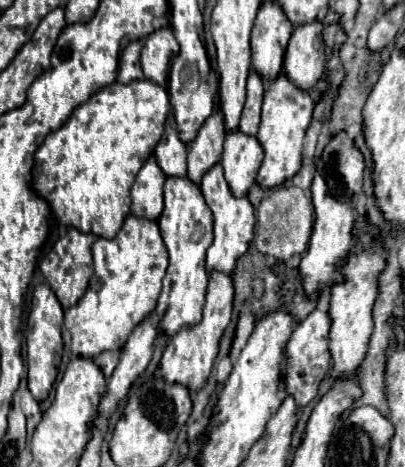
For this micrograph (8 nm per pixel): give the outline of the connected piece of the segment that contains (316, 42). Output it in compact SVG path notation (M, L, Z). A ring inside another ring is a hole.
M323 20L297 26L291 34L285 50L283 70L285 74L307 92L313 92L313 84L325 72L325 42L323 42Z

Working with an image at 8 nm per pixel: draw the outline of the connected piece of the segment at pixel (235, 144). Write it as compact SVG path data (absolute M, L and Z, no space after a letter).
M241 130L229 132L225 136L221 164L225 170L225 180L235 196L245 196L255 184L263 154L265 152L255 136L243 134Z

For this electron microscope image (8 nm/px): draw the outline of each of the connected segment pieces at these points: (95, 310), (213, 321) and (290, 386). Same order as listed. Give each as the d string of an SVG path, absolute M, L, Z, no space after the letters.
M129 214L113 240L99 238L93 244L95 274L85 296L64 311L64 345L83 358L95 358L105 350L121 350L129 332L155 310L167 266L169 256L157 222Z
M213 270L209 274L209 288L207 288L207 302L203 306L203 320L199 324L181 328L175 336L169 338L167 348L161 358L161 372L165 380L171 384L185 384L189 390L199 390L205 380L209 378L213 360L219 350L219 340L229 326L231 320L231 308L233 308L233 276Z
M313 310L305 320L301 320L287 344L287 392L295 396L297 406L307 406L319 390L319 382L325 378L325 374L331 368L331 354L329 354L329 326L331 318L327 312Z

